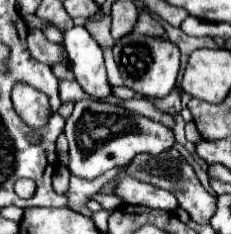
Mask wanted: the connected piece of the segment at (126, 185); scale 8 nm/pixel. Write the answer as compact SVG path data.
M122 176L116 182L114 196L118 196L122 200L122 204L158 208L158 210L166 210L166 212L178 210L178 200L172 192L156 188L156 186L146 184L146 182L140 182L132 176Z

